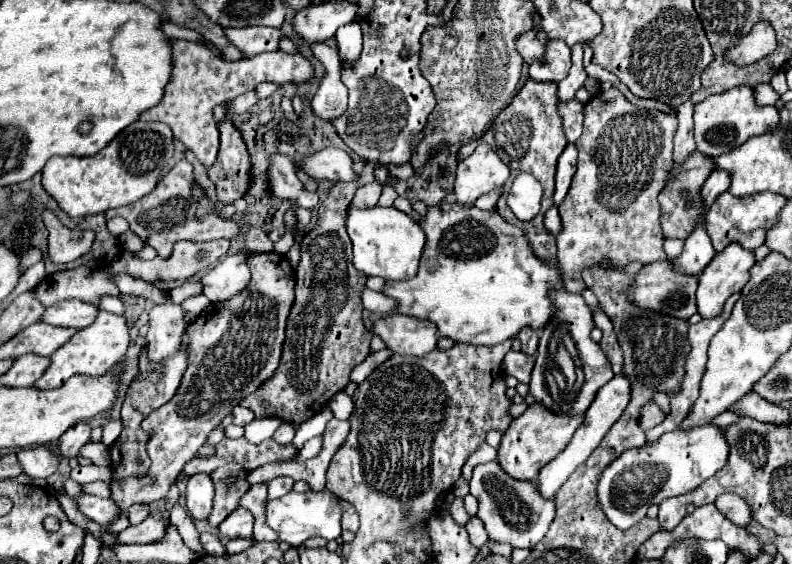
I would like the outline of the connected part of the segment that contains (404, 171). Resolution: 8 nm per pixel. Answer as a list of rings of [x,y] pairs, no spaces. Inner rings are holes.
[[[366,162],[360,178],[352,182],[340,182],[330,188],[328,198],[320,206],[318,224],[302,236],[302,260],[296,270],[296,298],[286,324],[286,340],[282,346],[280,366],[270,380],[266,380],[252,396],[240,404],[250,408],[256,418],[282,418],[290,424],[302,424],[320,412],[334,394],[344,390],[350,382],[350,372],[370,354],[372,334],[362,322],[360,292],[366,286],[366,276],[352,264],[352,244],[348,240],[344,220],[354,192],[374,182],[374,170],[386,166],[388,176],[394,180],[408,180],[414,176],[414,168],[406,162],[402,166]]]

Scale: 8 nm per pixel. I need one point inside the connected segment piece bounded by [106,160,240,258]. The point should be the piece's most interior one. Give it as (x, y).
(166, 215)

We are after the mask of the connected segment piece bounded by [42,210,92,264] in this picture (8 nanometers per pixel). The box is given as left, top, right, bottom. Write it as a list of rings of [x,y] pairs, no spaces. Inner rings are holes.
[[[44,210],[42,218],[50,230],[48,256],[52,262],[56,262],[56,264],[72,262],[90,250],[90,246],[92,246],[90,230],[70,230],[70,228],[62,226],[62,222],[50,210]]]

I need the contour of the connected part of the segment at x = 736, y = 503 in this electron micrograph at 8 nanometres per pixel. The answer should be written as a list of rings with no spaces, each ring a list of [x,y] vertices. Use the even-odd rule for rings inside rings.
[[[722,494],[716,502],[716,508],[720,512],[724,512],[724,516],[728,516],[734,524],[744,524],[748,526],[748,522],[752,520],[752,512],[750,508],[744,504],[744,500],[736,494]]]

